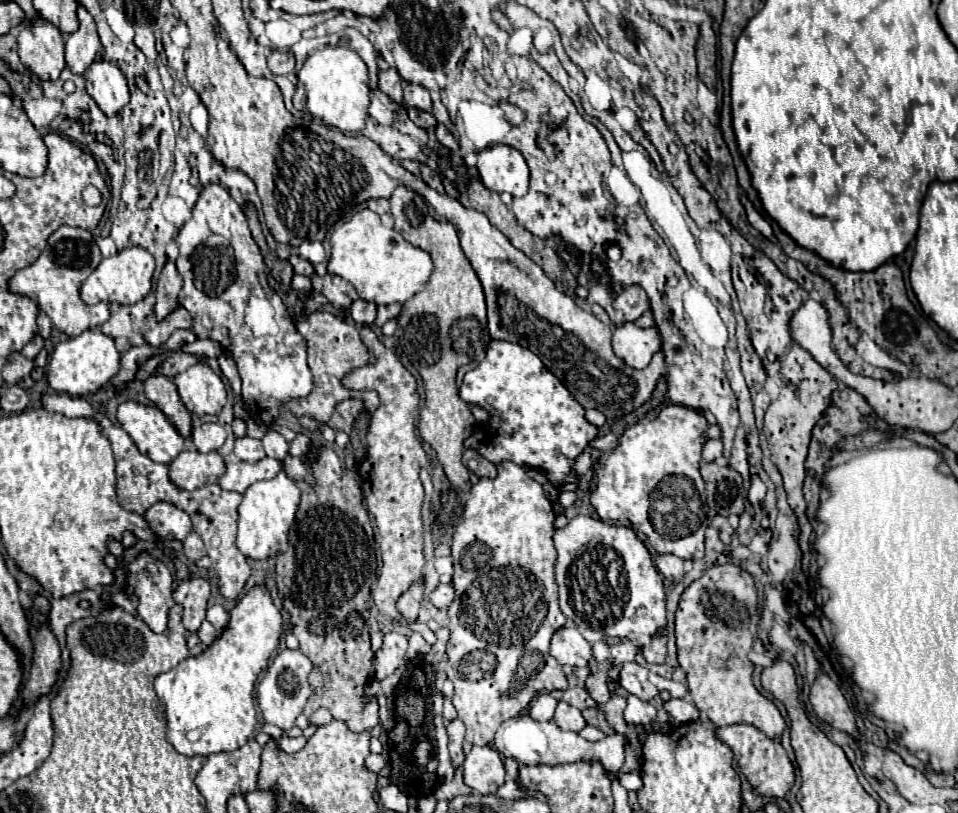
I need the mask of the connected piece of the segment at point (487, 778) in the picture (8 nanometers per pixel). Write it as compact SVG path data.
M474 746L462 764L464 782L480 794L494 794L504 784L504 764L498 750L490 746Z

